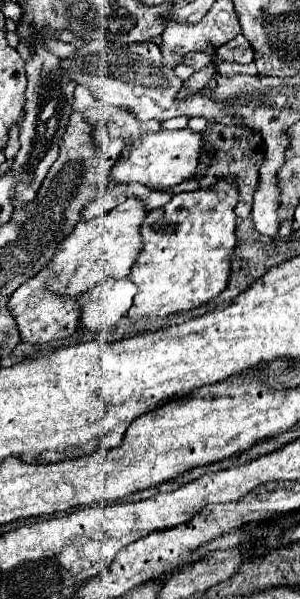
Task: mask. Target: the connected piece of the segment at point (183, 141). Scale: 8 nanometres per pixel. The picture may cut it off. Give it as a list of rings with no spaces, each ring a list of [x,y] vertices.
[[[192,129],[180,131],[158,131],[158,133],[144,133],[140,143],[128,143],[110,169],[110,179],[114,183],[140,183],[154,191],[170,189],[184,179],[196,177],[198,169],[204,173],[208,165],[208,157],[204,155],[204,141],[202,135]]]

